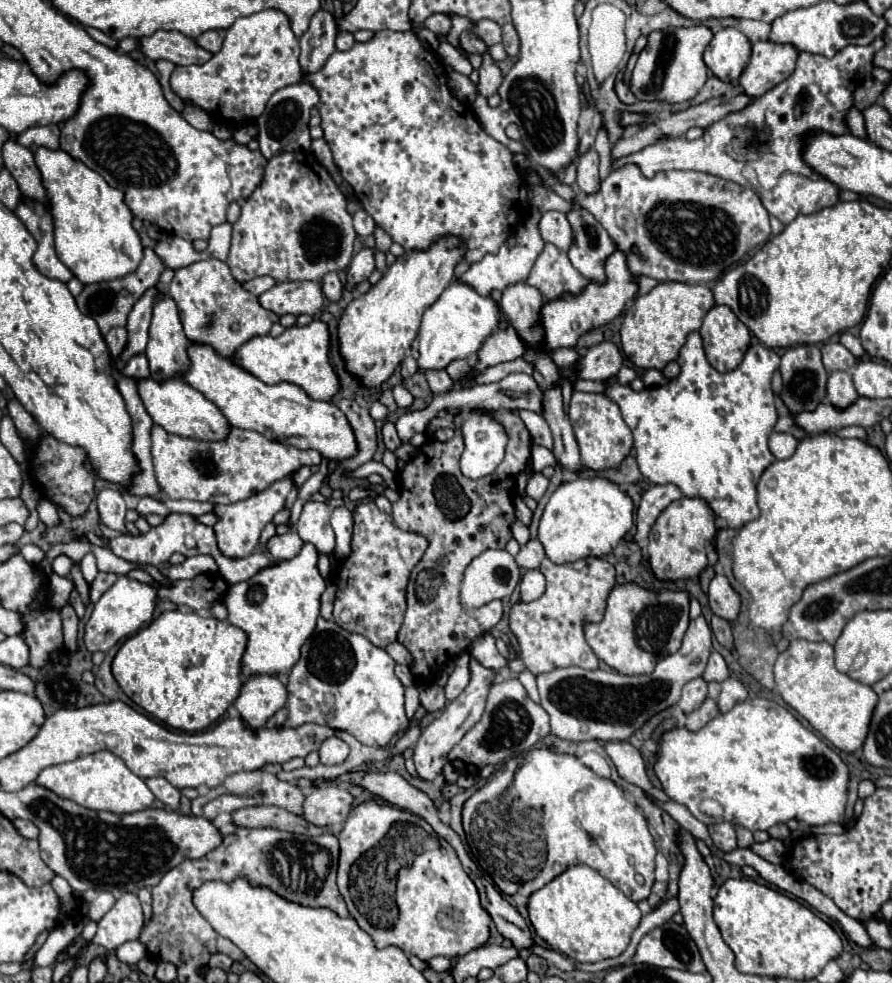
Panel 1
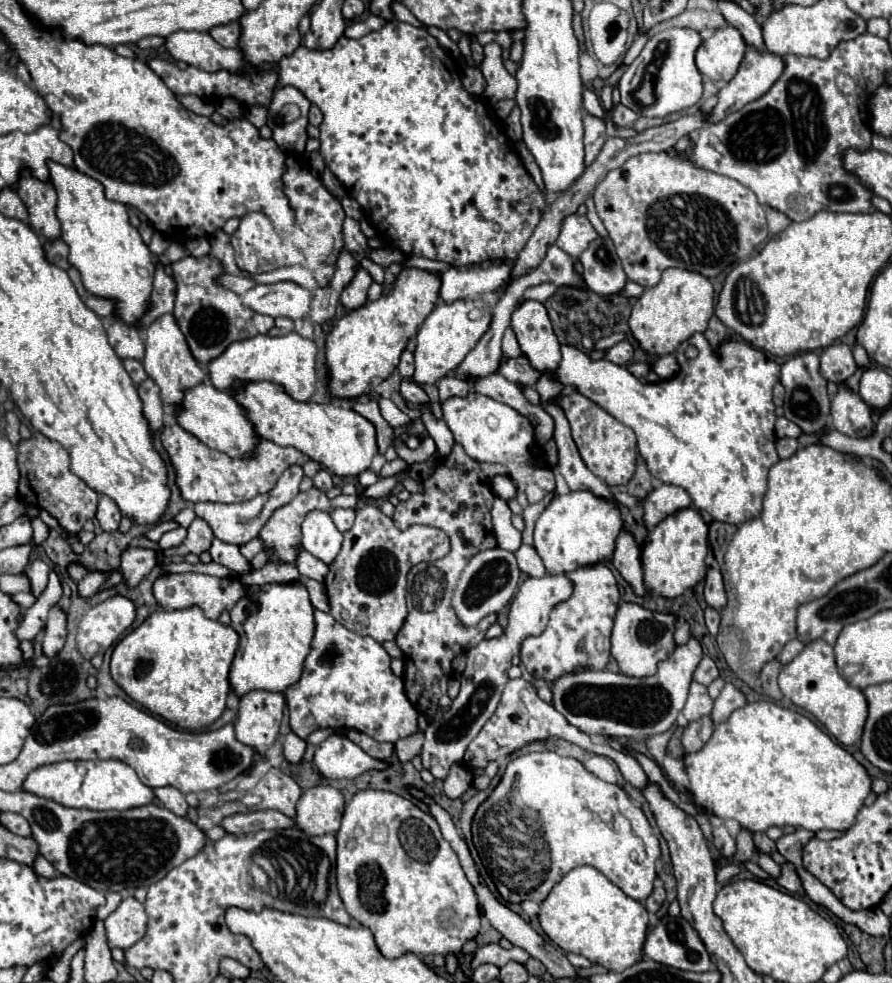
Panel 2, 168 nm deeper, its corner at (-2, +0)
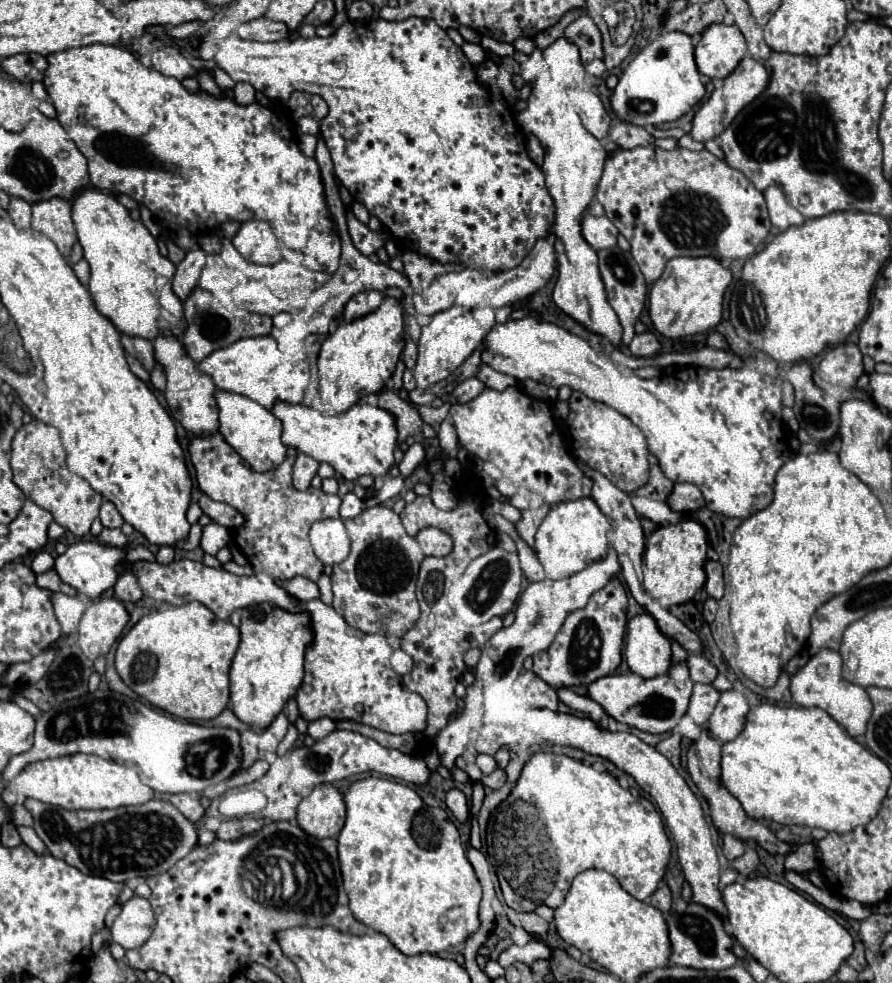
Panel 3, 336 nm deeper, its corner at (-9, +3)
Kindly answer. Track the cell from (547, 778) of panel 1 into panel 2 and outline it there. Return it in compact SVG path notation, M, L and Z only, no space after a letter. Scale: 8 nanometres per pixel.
M554 751L524 753L508 763L492 795L478 807L472 821L472 841L498 893L508 903L526 899L540 903L570 869L580 865L596 867L628 897L644 901L652 893L660 847L640 803L635 800L634 804L639 807L632 805L624 789L598 779L578 759L560 757Z

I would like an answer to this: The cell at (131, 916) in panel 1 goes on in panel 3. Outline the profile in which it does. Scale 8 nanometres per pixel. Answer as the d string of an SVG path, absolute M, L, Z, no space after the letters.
M133 896L123 904L121 914L115 918L111 926L111 940L121 944L125 950L139 948L149 940L153 926L155 918L149 900Z

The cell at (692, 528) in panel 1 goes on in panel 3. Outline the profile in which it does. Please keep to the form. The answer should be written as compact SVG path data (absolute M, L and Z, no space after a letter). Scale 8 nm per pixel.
M681 520L677 524L657 528L645 544L643 552L643 588L663 608L689 602L705 584L703 564L707 560L707 534L695 520Z

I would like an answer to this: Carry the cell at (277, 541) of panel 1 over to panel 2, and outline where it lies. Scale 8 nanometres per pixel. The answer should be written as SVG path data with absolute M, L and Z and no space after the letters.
M298 545L298 555L296 555L296 567L298 567L302 579L316 579L318 583L324 581L326 571L328 571L326 563L322 563L320 559L314 559L314 555L310 555L300 545Z

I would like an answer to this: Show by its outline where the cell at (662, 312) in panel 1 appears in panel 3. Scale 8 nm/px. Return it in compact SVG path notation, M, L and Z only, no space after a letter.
M677 256L669 260L663 276L649 290L649 316L655 328L673 340L715 328L721 322L723 294L731 284L731 278L731 270L719 260L713 260L713 256Z

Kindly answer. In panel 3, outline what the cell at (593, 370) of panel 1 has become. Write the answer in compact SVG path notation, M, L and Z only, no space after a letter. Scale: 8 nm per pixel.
M643 332L633 338L629 350L633 356L655 356L661 350L661 342L653 332Z

